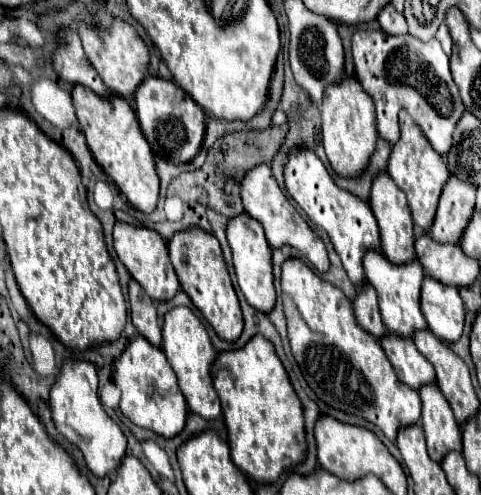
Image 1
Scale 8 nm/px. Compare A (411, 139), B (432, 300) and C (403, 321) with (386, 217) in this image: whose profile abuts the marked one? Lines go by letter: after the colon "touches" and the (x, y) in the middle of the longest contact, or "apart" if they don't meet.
A: touches (404, 195)
B: apart
C: touches (394, 262)

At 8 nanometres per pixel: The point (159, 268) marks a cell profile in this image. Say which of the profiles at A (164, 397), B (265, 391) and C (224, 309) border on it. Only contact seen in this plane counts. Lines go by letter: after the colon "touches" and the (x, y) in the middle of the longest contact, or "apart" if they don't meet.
A: apart
B: apart
C: touches (172, 265)

